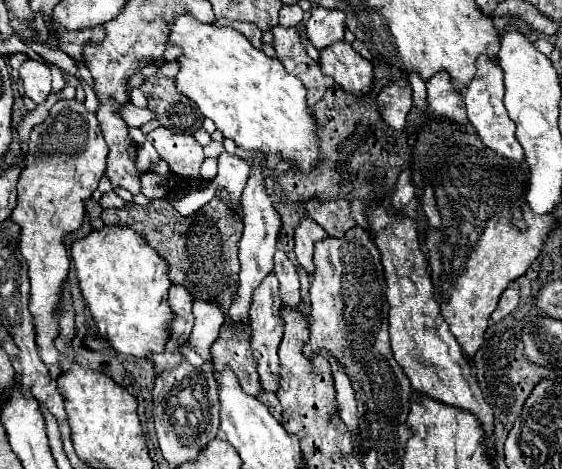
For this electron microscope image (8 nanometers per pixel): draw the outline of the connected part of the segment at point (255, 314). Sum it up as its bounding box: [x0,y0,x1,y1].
[249,271,285,391]

